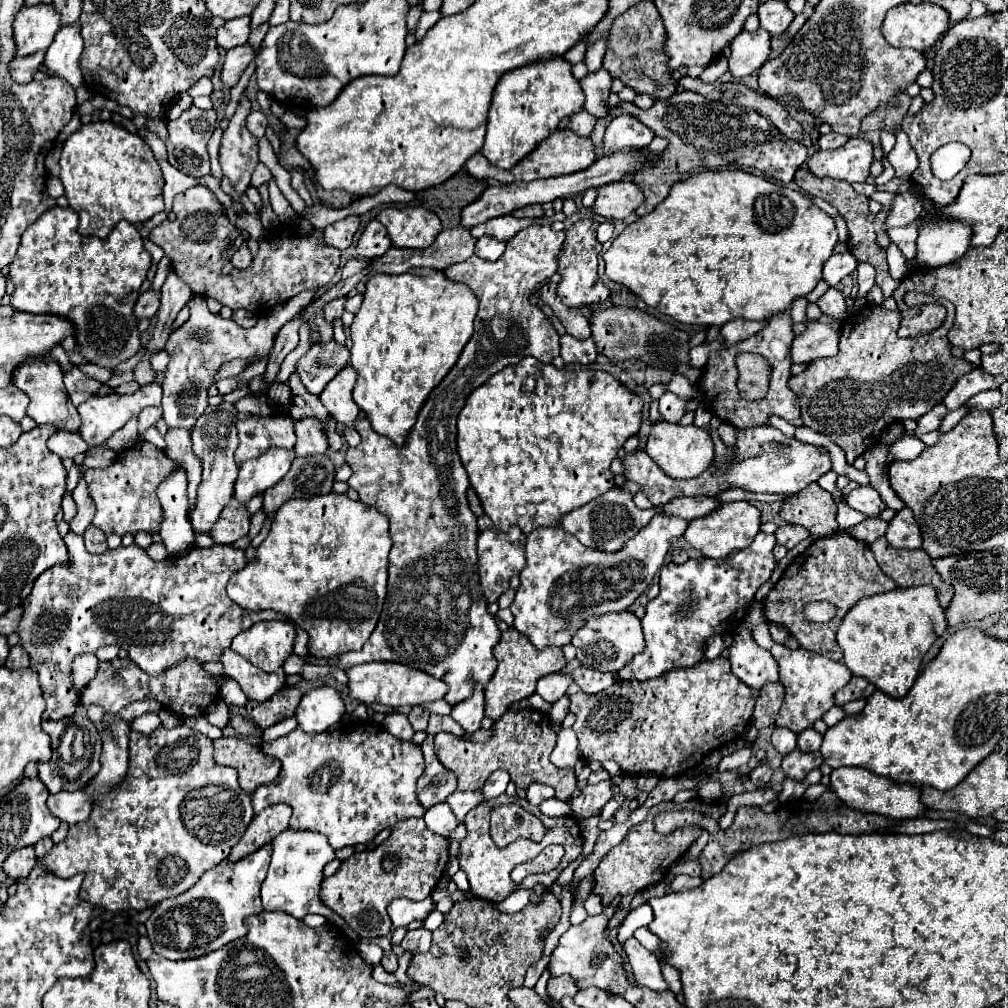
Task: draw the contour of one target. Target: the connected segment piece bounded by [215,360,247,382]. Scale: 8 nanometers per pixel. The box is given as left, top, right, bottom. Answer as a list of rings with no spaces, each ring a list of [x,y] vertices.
[[[229,360],[229,362],[225,362],[225,364],[221,366],[221,370],[217,372],[215,382],[217,382],[217,380],[223,380],[223,378],[239,376],[245,368],[247,368],[247,362],[243,362],[243,360]]]

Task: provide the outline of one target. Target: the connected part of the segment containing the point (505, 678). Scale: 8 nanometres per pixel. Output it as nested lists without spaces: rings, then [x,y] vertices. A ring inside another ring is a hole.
[[[509,628],[507,632],[501,634],[501,642],[493,648],[493,654],[495,654],[499,666],[497,666],[497,674],[491,678],[489,686],[485,688],[485,716],[491,720],[501,718],[501,714],[507,710],[509,704],[529,698],[535,692],[535,682],[541,676],[559,672],[567,664],[561,648],[547,646],[545,650],[537,650],[529,642],[529,638],[525,638],[525,634],[521,634],[513,628]]]

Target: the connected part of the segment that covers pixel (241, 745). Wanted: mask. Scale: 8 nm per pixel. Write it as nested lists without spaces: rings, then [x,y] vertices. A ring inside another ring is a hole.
[[[219,738],[213,744],[215,762],[235,768],[239,772],[239,786],[249,794],[261,784],[269,784],[279,776],[281,760],[267,756],[257,744],[249,744],[241,738]]]

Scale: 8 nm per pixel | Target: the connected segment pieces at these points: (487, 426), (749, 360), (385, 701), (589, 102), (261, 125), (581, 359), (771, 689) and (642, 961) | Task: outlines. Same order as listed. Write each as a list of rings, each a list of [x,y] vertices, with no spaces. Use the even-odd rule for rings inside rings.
[[[533,356],[523,358],[519,364],[515,366],[507,366],[505,370],[493,374],[493,378],[489,378],[489,382],[485,382],[485,386],[479,386],[471,396],[469,402],[463,406],[463,410],[459,412],[457,418],[457,444],[459,444],[459,458],[471,478],[471,488],[477,492],[481,506],[485,510],[485,514],[493,520],[495,528],[501,532],[507,532],[511,524],[519,524],[519,528],[529,534],[533,528],[539,526],[557,526],[559,518],[587,502],[591,502],[595,498],[600,497],[610,490],[612,485],[611,472],[609,472],[609,464],[617,454],[617,448],[623,446],[623,442],[640,432],[642,422],[643,402],[637,394],[629,392],[619,380],[615,380],[611,374],[601,372],[601,370],[557,370],[553,364],[541,364],[537,362]]]
[[[739,354],[737,356],[739,378],[737,387],[742,398],[761,400],[769,390],[771,364],[759,354]]]
[[[367,662],[367,664],[355,664],[351,668],[347,668],[347,690],[349,690],[349,698],[363,702],[363,704],[383,704],[383,706],[391,706],[391,708],[399,708],[399,706],[415,706],[415,704],[423,704],[423,702],[433,702],[433,700],[441,700],[447,694],[447,684],[441,682],[439,678],[433,678],[421,670],[409,668],[405,664],[399,662]]]
[[[599,68],[597,72],[591,72],[581,80],[581,88],[585,92],[583,110],[589,110],[589,114],[593,114],[597,118],[607,114],[607,108],[603,106],[603,102],[609,98],[611,80],[613,78],[605,68]]]
[[[261,110],[251,112],[251,114],[247,116],[247,130],[249,130],[257,140],[259,140],[259,138],[265,138],[267,126],[269,126],[269,120],[267,120],[267,116],[265,116]]]
[[[569,334],[561,336],[561,358],[565,364],[591,364],[597,358],[597,348],[591,338],[577,340]]]
[[[779,680],[769,682],[765,690],[759,690],[759,698],[757,698],[755,714],[753,714],[755,728],[763,730],[775,722],[775,716],[779,714],[779,708],[783,704],[783,696],[785,696],[785,686]]]
[[[629,938],[625,942],[625,954],[633,966],[635,978],[639,984],[645,984],[647,988],[653,988],[657,992],[669,990],[669,984],[665,982],[663,974],[661,974],[661,966],[655,958],[653,952],[649,952],[641,942],[637,942],[635,938]]]

